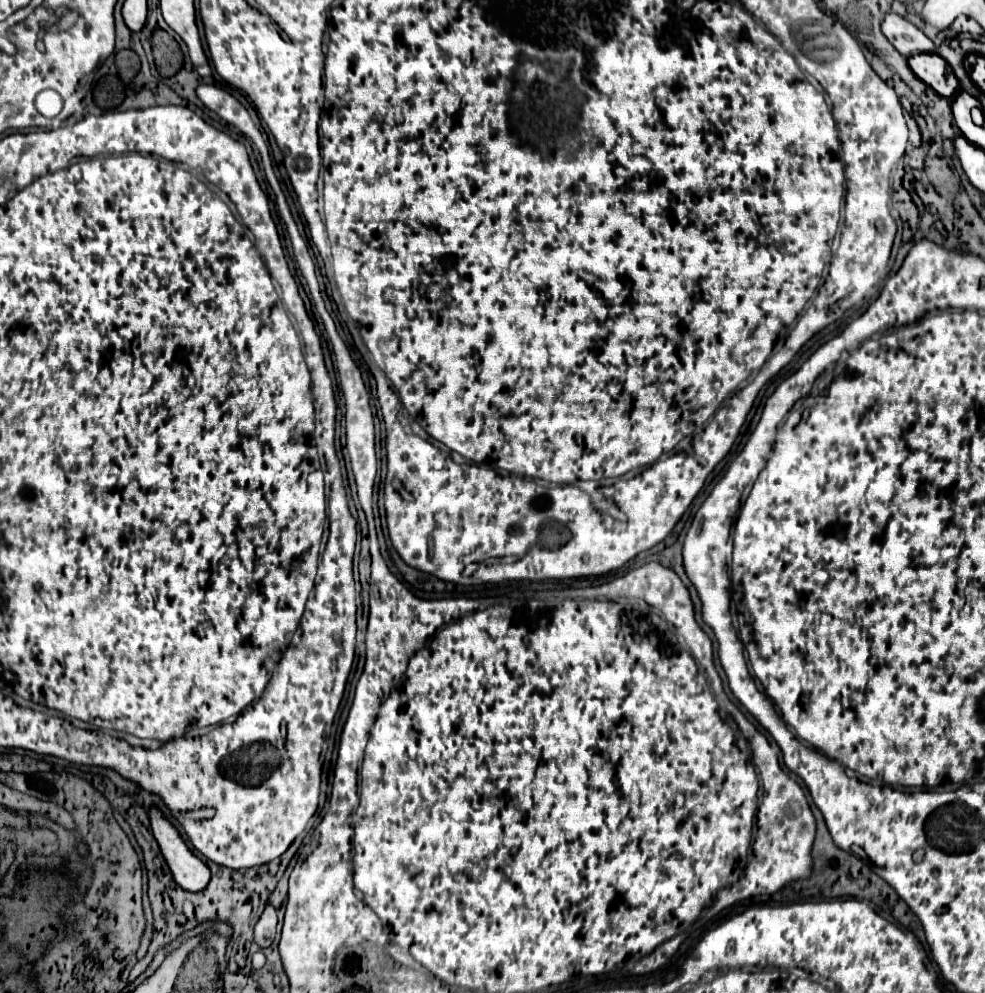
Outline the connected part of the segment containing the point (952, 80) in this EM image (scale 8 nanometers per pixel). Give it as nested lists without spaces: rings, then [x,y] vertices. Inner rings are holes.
[[[920,52],[908,58],[912,72],[934,88],[940,96],[954,96],[958,90],[958,80],[944,58],[934,52]]]

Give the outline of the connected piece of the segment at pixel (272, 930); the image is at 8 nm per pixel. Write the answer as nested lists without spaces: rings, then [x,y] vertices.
[[[266,906],[260,920],[256,922],[256,928],[254,928],[254,942],[260,946],[260,948],[268,948],[274,938],[276,938],[276,926],[278,926],[278,914],[276,914],[276,908],[274,906]]]

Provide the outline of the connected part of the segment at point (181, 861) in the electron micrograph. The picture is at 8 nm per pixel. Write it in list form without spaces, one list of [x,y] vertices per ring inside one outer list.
[[[152,806],[148,810],[154,838],[158,840],[164,860],[168,868],[172,870],[174,882],[190,892],[198,892],[200,888],[206,888],[210,882],[210,868],[206,862],[202,862],[194,850],[188,846],[184,836],[178,832],[178,828],[162,814],[160,808]]]

